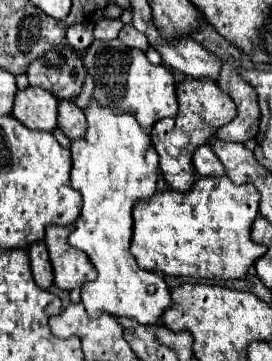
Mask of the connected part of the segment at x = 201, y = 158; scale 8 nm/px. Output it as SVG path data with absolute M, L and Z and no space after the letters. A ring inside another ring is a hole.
M204 144L196 150L194 166L200 176L224 176L226 174L222 162L218 160L218 156L212 152L212 148L208 144Z

